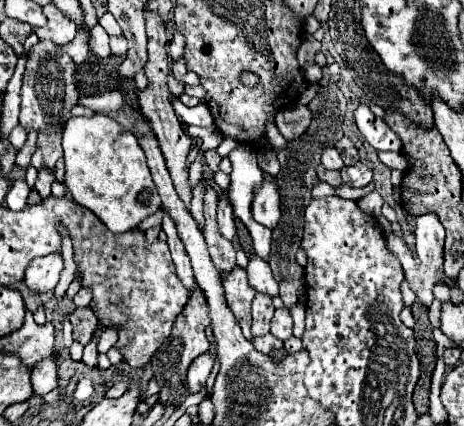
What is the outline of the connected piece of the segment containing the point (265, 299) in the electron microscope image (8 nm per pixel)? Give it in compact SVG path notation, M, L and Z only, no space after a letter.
M258 292L252 302L252 336L262 336L270 332L272 314L274 314L272 296L262 296Z

